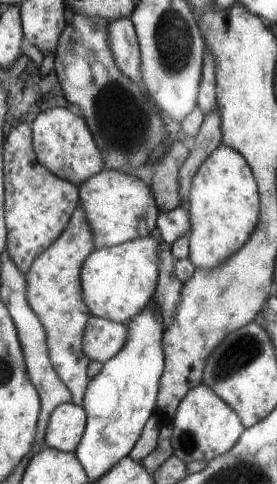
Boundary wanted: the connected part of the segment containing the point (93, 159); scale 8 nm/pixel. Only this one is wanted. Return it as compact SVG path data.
M52 107L42 111L31 124L34 152L42 166L52 174L68 180L77 187L87 178L105 168L102 152L98 150L85 119L66 107Z

